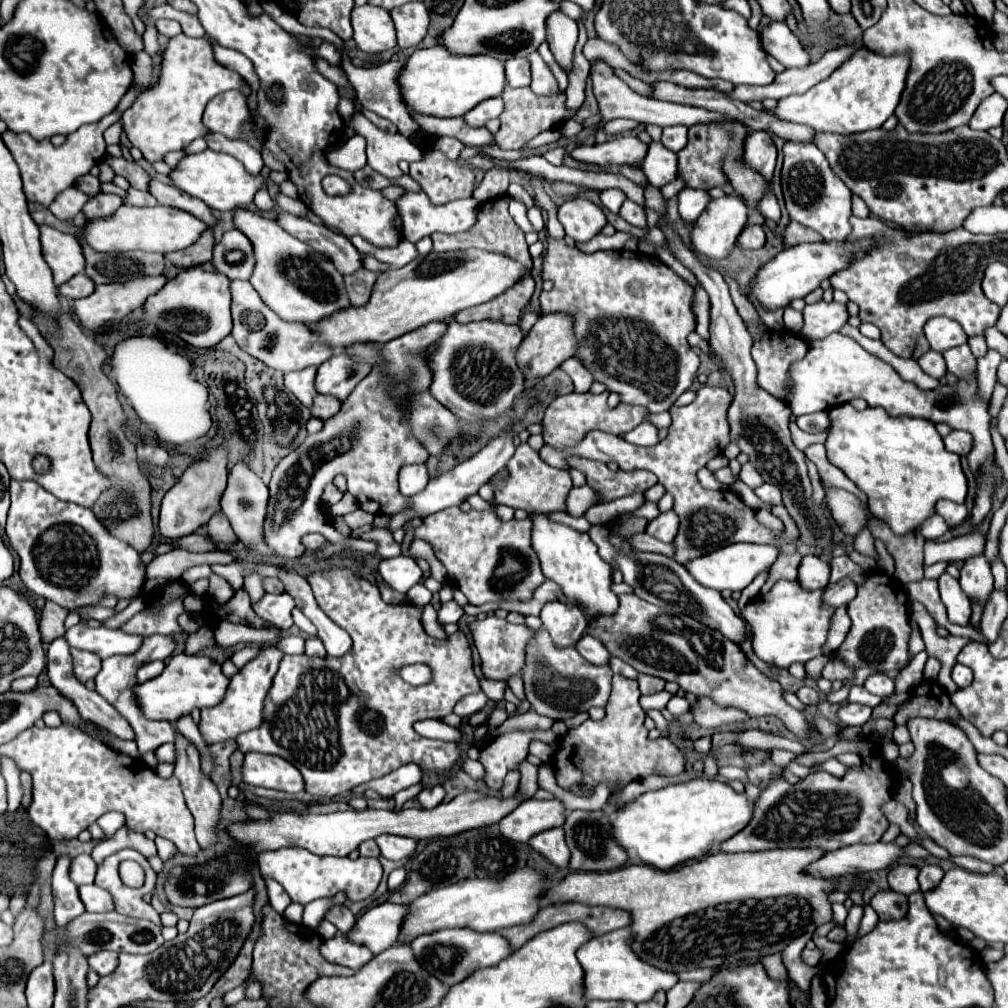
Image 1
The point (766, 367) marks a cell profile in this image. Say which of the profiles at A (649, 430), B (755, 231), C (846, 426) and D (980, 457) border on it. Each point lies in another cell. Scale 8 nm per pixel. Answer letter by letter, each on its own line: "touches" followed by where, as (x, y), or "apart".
A: apart
B: apart
C: apart
D: touches (790, 369)

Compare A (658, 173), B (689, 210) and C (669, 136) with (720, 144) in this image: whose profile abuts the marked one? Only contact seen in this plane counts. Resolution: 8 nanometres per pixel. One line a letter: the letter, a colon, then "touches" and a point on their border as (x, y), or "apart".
A: touches (677, 163)
B: touches (696, 189)
C: touches (687, 140)

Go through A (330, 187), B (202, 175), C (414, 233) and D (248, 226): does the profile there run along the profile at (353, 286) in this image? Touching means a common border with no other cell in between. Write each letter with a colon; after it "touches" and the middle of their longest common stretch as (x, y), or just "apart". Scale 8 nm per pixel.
A: apart
B: apart
C: apart
D: touches (346, 290)

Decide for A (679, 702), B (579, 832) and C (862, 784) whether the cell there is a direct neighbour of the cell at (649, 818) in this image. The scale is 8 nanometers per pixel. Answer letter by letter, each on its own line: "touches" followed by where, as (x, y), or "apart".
A: apart
B: touches (616, 837)
C: touches (742, 829)

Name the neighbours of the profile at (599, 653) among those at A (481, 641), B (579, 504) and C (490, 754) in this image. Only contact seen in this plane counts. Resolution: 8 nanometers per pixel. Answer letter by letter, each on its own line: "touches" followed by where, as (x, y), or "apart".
A: apart
B: apart
C: apart

